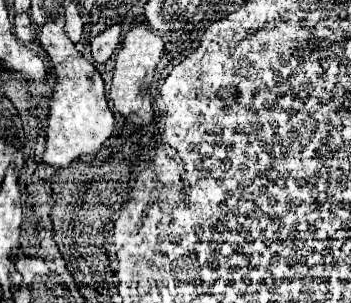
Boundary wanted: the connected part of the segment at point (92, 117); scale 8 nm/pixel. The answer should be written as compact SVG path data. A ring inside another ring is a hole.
M64 18L46 22L40 28L40 46L46 50L52 70L56 74L56 86L50 98L50 114L46 126L46 150L44 162L56 168L68 166L82 154L96 152L114 130L114 114L108 108L104 96L104 82L98 70L74 48L72 40L64 34Z

